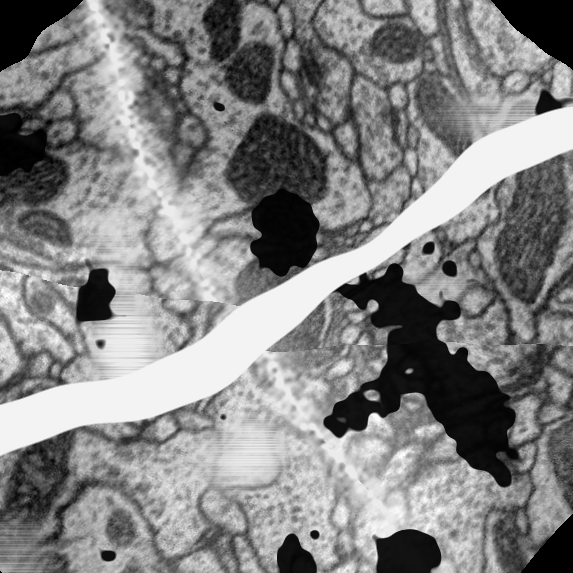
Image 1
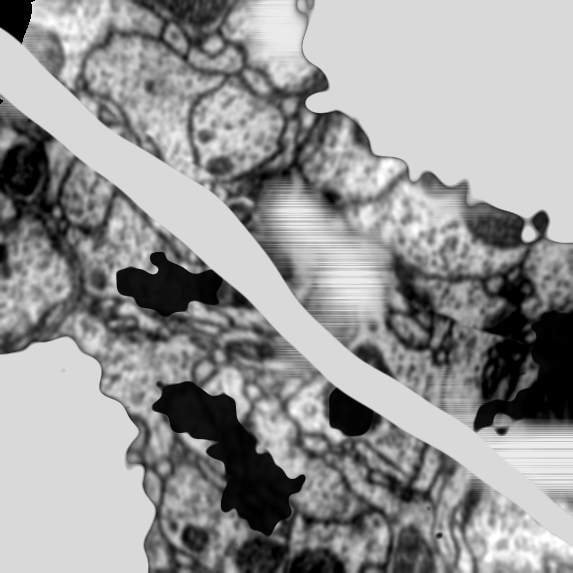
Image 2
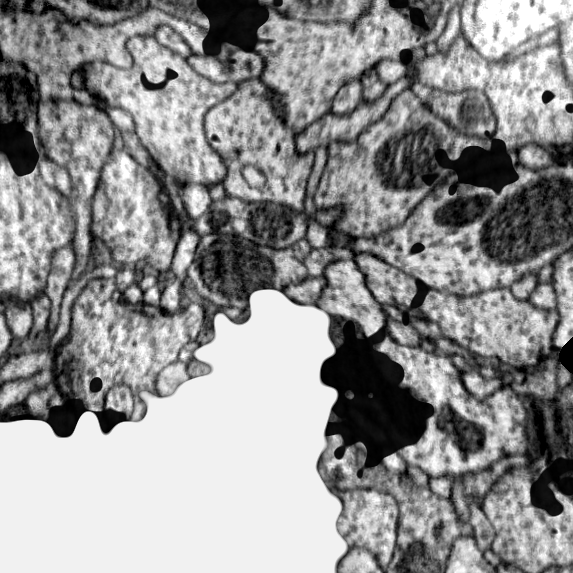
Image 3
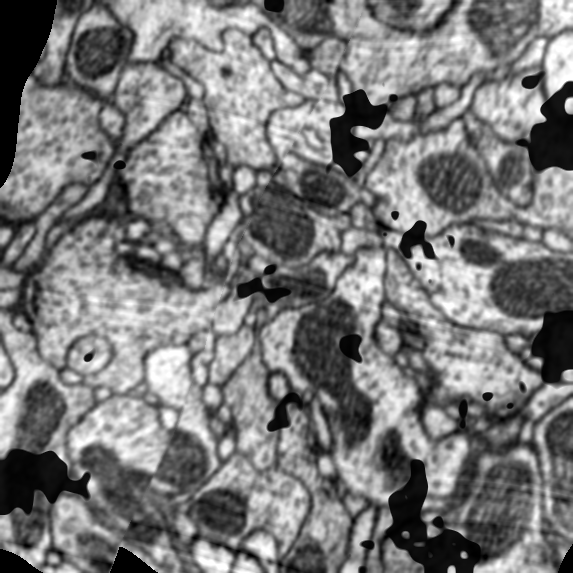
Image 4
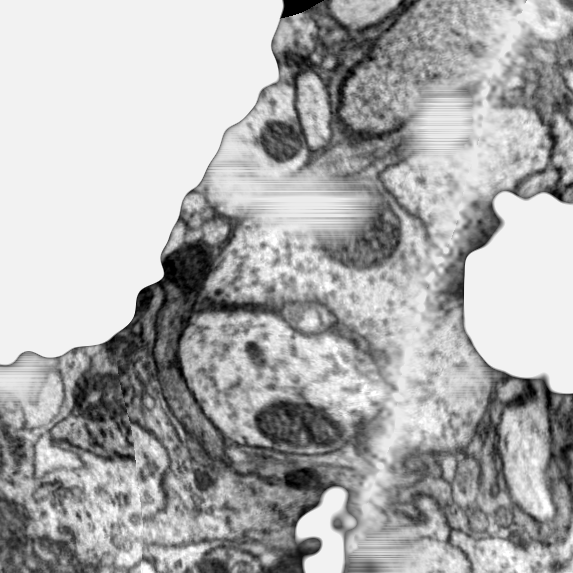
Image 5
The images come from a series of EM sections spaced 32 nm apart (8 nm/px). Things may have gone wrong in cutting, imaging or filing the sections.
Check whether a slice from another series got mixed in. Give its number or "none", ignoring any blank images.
5

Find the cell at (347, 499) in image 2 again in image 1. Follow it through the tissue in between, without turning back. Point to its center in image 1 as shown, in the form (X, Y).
(373, 118)

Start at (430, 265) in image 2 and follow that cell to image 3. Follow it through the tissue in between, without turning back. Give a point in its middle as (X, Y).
(480, 238)

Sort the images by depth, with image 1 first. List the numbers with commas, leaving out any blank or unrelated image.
1, 3, 4, 2

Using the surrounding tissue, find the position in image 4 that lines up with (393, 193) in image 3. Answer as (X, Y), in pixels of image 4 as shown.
(434, 206)

